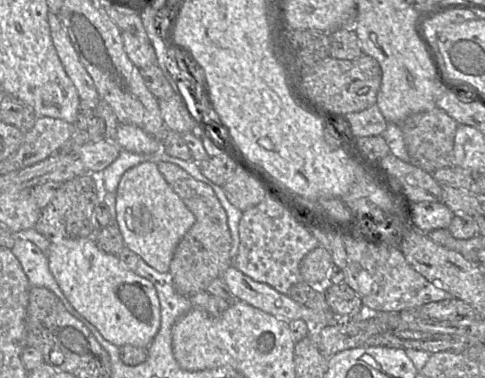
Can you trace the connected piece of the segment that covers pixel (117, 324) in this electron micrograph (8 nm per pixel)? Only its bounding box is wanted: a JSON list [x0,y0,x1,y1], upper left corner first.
[49,238,160,348]

